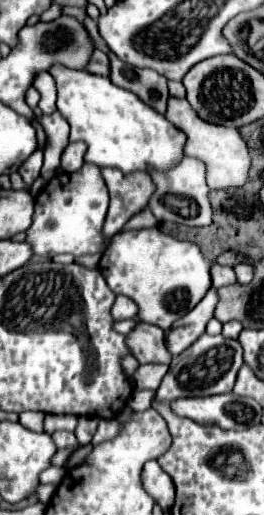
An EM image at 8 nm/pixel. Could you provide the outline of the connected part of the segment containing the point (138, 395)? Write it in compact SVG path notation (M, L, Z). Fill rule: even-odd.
M133 391L131 399L129 399L129 407L133 411L145 411L151 407L153 397L155 397L155 391Z

